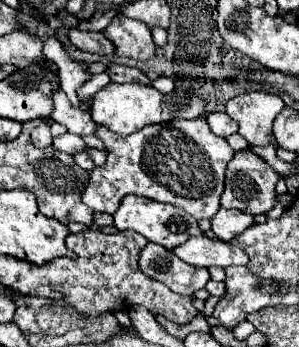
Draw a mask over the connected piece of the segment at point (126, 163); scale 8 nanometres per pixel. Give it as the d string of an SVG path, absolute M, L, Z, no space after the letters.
M174 119L170 123L160 125L148 125L134 135L118 137L116 133L110 133L108 129L98 127L96 137L100 137L108 149L108 161L104 167L96 167L90 171L90 179L86 185L86 191L82 195L82 201L92 207L96 213L110 213L114 215L120 207L120 201L124 195L134 193L140 197L156 199L172 203L186 213L190 213L196 219L212 219L216 211L220 209L220 195L224 191L224 171L234 155L234 149L228 145L226 139L214 135L206 123L206 119Z

